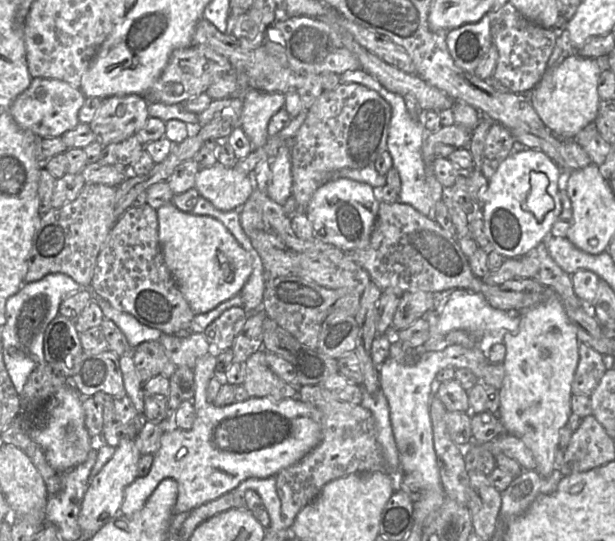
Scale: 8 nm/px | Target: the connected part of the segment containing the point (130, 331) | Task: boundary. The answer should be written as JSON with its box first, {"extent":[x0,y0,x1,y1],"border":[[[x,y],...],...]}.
{"extent":[94,295,162,348],"border":[[[94,295],[96,301],[105,318],[111,320],[124,333],[131,348],[139,346],[143,342],[158,341],[162,331],[149,328],[141,324],[134,316],[113,308],[108,301]]]}

